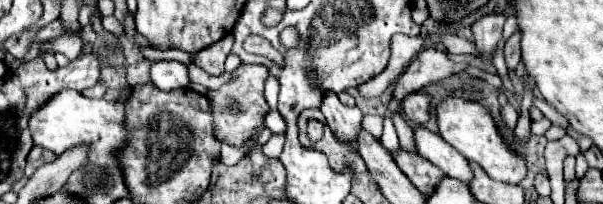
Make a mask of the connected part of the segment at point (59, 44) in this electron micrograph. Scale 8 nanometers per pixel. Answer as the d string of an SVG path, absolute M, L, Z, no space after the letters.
M60 36L56 40L50 40L46 46L42 46L42 50L46 50L46 48L62 52L70 60L76 60L78 56L84 54L84 42L82 42L82 38L70 38L70 36Z

